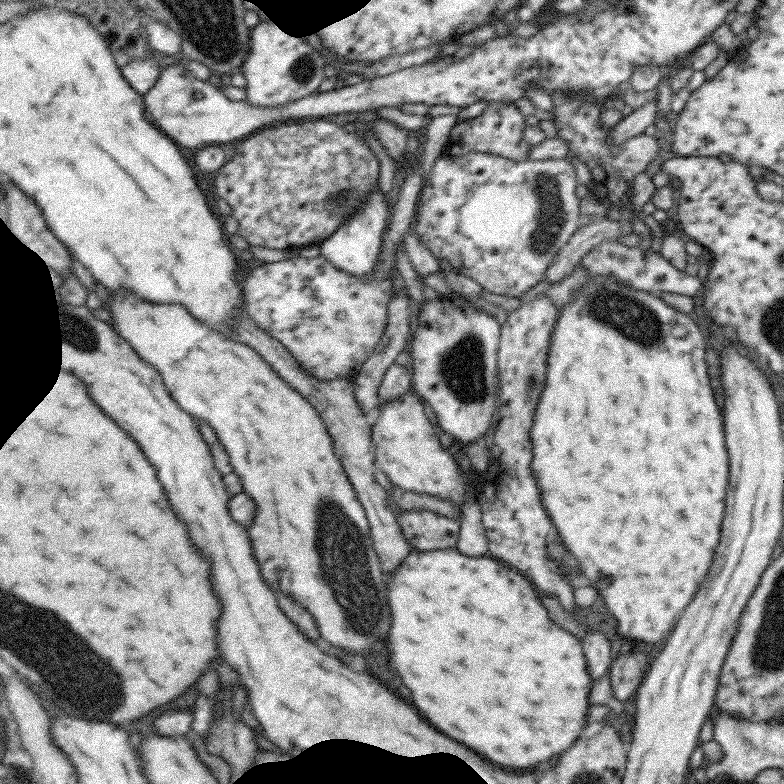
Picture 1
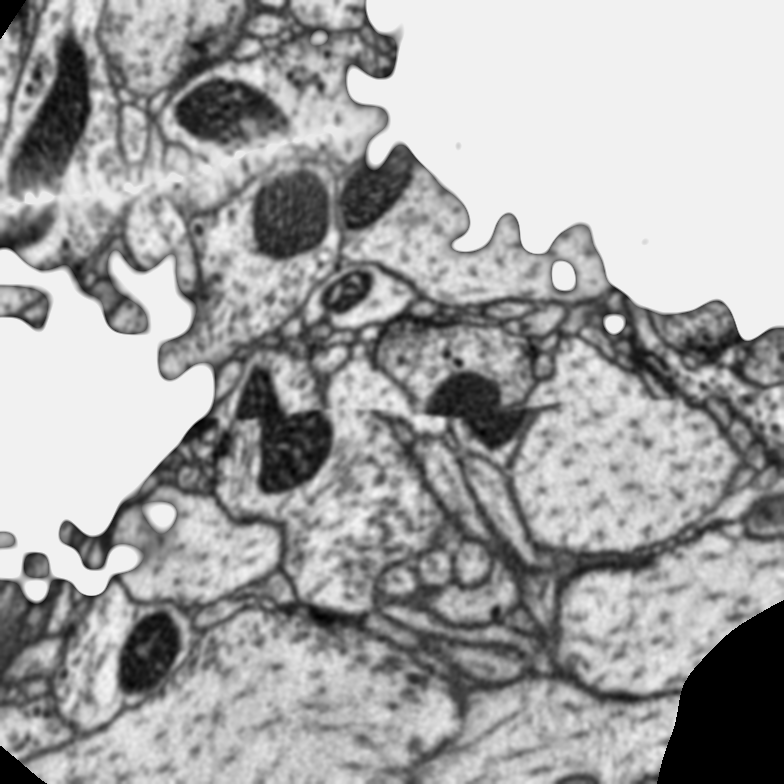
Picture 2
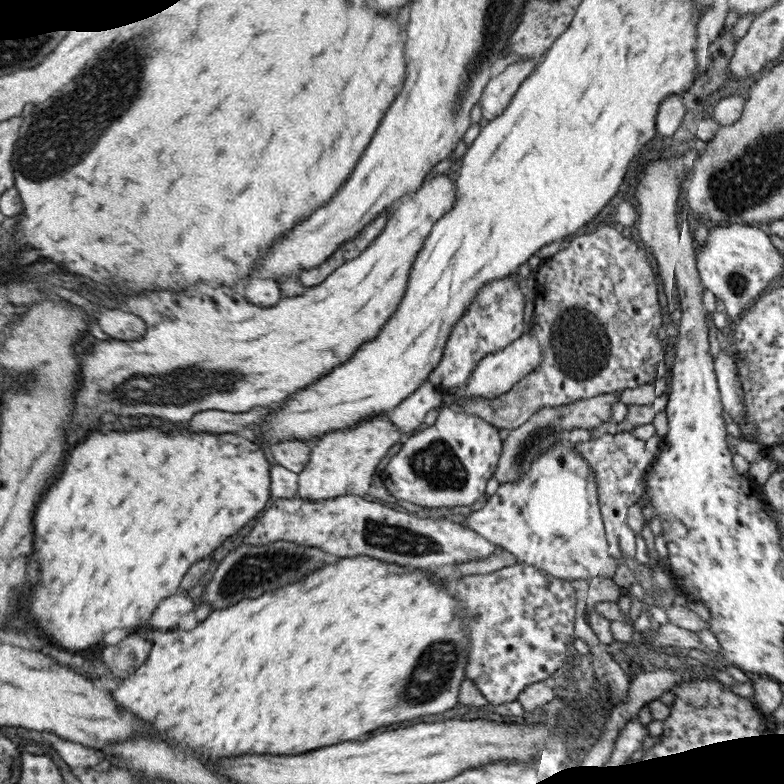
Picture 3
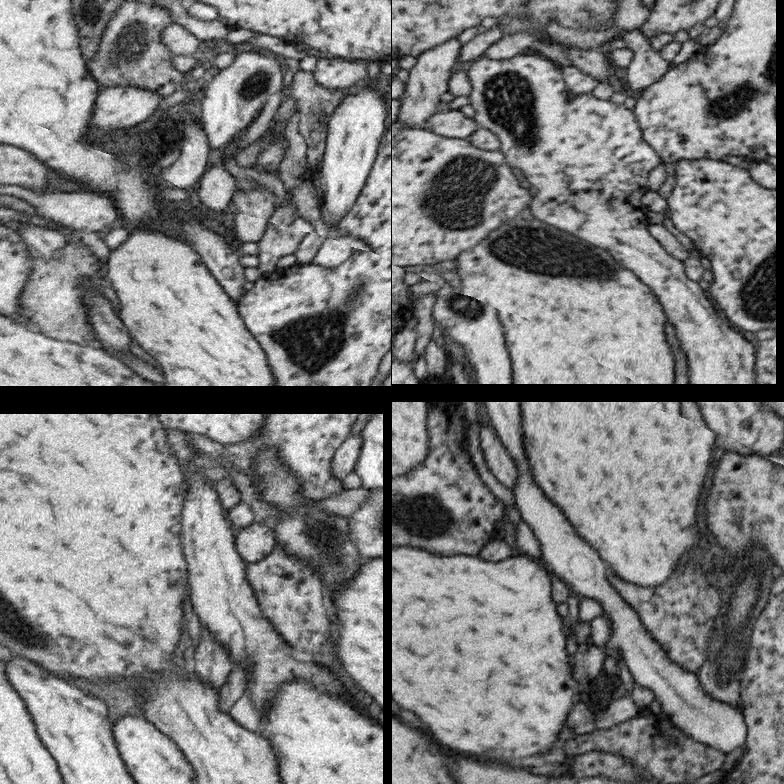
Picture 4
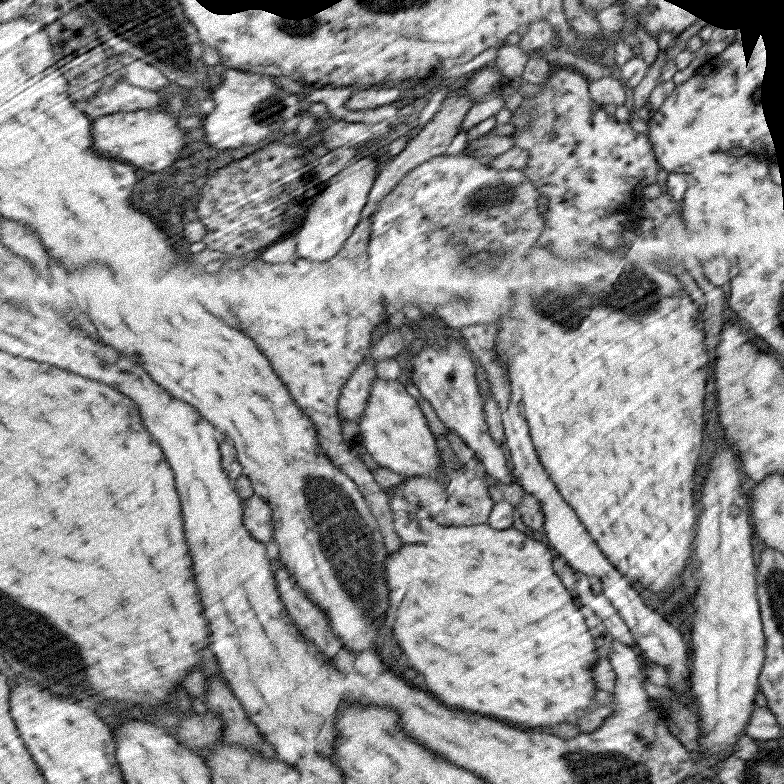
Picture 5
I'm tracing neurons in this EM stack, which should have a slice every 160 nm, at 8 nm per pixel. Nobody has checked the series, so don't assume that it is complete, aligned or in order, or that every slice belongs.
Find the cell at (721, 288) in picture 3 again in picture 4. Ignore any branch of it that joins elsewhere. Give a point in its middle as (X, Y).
(232, 100)

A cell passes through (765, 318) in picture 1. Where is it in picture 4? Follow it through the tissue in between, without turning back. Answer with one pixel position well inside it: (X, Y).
(771, 274)

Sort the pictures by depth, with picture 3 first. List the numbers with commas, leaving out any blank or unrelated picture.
3, 1, 5, 4, 2

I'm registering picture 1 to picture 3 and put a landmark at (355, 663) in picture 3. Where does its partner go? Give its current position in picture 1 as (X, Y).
(646, 421)

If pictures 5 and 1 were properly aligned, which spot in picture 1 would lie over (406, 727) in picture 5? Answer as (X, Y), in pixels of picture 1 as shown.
(380, 733)

